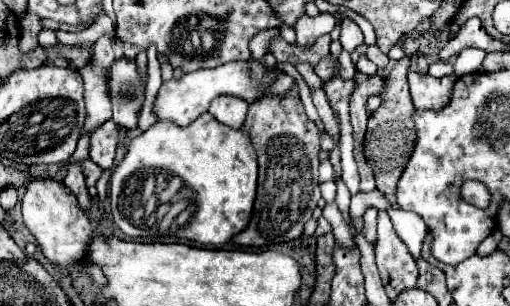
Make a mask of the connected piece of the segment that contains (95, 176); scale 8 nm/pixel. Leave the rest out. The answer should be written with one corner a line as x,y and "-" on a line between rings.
92,159
82,161
82,171
84,171
84,177
86,177
86,185
88,185
88,187
96,185
96,181
98,181
98,179
102,177
102,173
104,173
104,169
102,169
100,165
96,165

